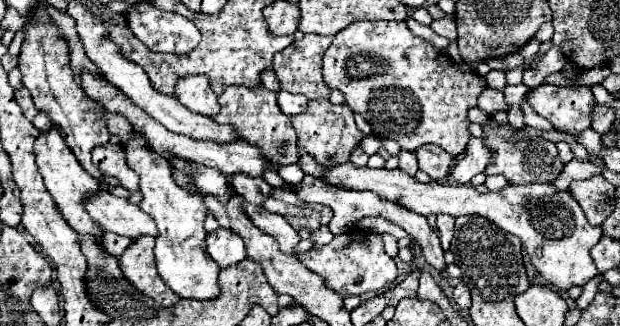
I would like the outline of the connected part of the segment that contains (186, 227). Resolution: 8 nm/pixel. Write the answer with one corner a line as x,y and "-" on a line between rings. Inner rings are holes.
133,134
133,142
127,146
127,156
131,156
131,168
141,176
139,190
143,192
141,208
147,212
157,228
159,236
155,240
157,270
163,282
181,298
191,300
213,300
219,296
219,266
207,256
205,250
205,218
209,214
203,198
199,194
189,194
179,188
171,178
171,164
163,156
155,156
143,148
143,140

